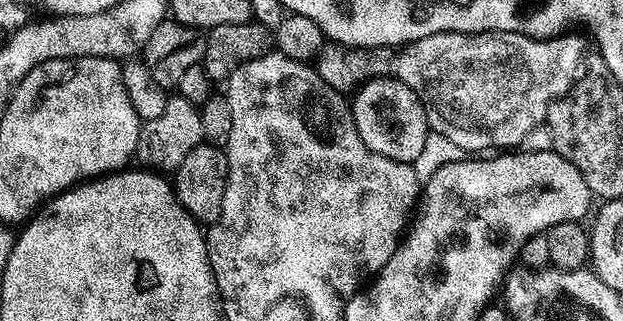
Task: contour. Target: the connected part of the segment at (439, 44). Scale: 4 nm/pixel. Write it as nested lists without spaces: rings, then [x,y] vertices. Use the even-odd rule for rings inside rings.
[[[441,31],[423,39],[417,39],[414,43],[407,43],[405,47],[397,52],[396,78],[399,83],[408,85],[408,89],[412,89],[416,93],[418,100],[424,105],[426,117],[430,120],[430,129],[433,134],[448,137],[448,141],[452,141],[452,145],[460,145],[460,149],[464,149],[467,153],[486,153],[489,152],[486,151],[489,147],[514,149],[525,144],[528,133],[532,133],[534,129],[545,124],[550,104],[567,95],[573,89],[578,76],[583,74],[582,58],[586,55],[586,43],[580,36],[570,34],[555,35],[552,39],[533,39],[527,35],[512,33],[511,31],[478,31],[475,35],[460,33],[459,31]]]

